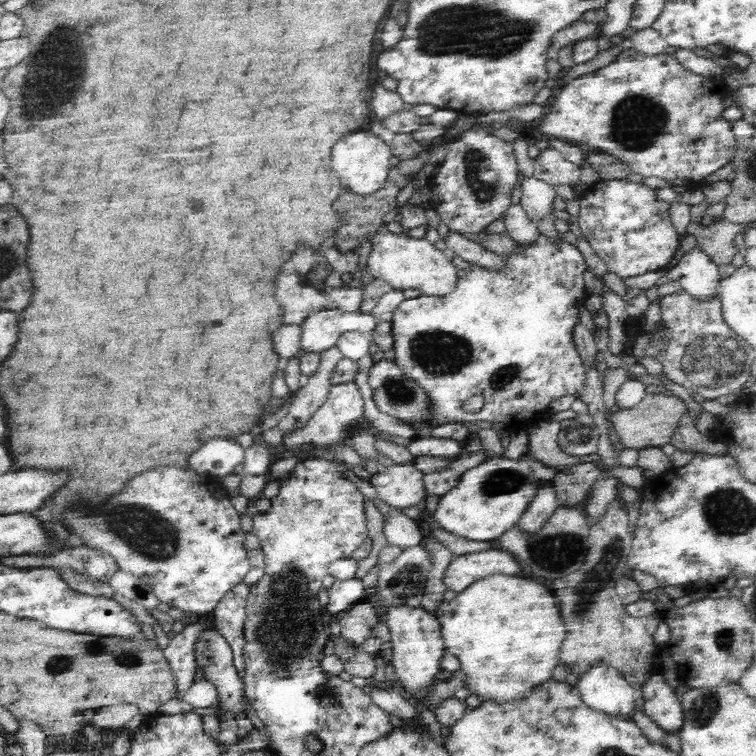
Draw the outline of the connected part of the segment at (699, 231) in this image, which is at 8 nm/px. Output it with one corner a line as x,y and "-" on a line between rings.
722,216
709,226
690,222
686,228
686,234
693,234
697,240
697,246
711,256
712,262
722,266
722,264
731,263
737,251
736,238
745,230
746,224
736,224

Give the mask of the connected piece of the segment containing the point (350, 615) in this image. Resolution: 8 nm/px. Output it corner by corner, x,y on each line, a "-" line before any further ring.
366,600
354,604
350,610
341,613
336,619
341,626
341,636
358,643
363,643
378,623
375,607

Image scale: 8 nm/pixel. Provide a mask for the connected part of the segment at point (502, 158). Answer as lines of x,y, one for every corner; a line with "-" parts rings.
480,126
477,130
465,130
454,139
448,139
448,150
438,164
436,174
430,178
428,187
432,190
432,200
429,207
435,210
450,231
457,233
480,233
494,220
501,218
502,214
511,205
511,193
518,184
519,166
514,152
513,143
505,141
486,133

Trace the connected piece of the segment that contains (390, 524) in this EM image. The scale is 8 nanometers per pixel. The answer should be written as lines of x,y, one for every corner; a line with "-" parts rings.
402,509
392,510
384,517
383,534
389,544
408,548
420,544
425,537
417,520
412,520

